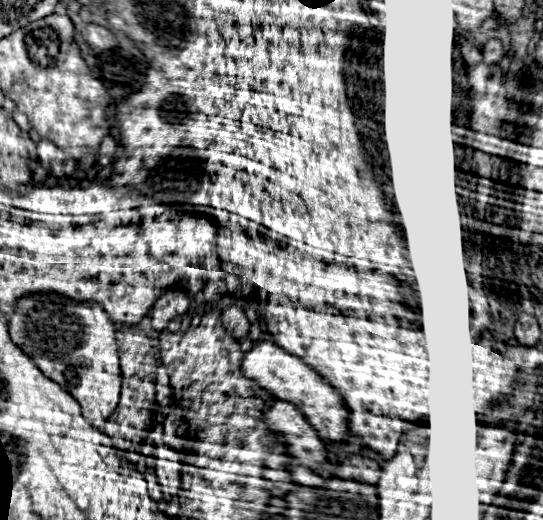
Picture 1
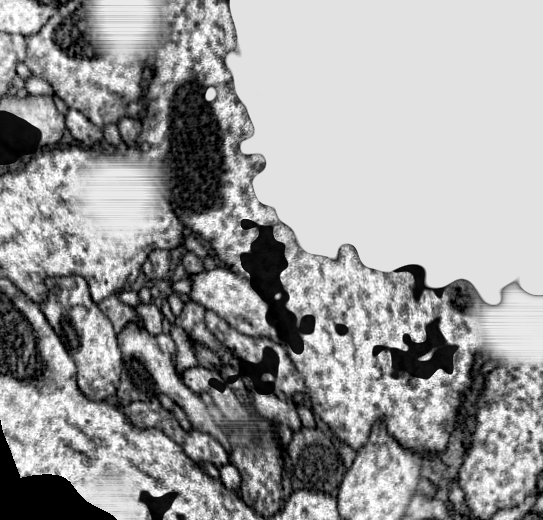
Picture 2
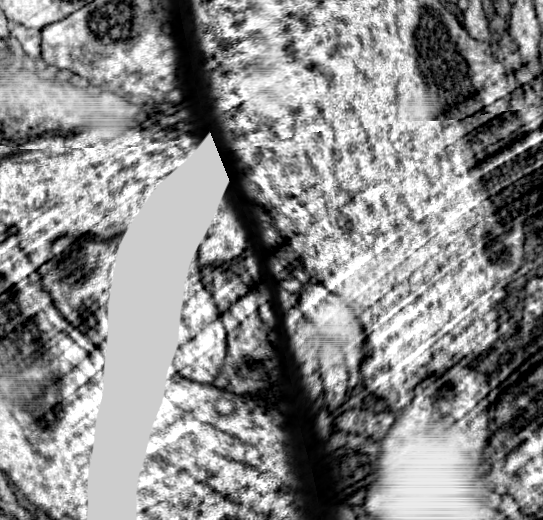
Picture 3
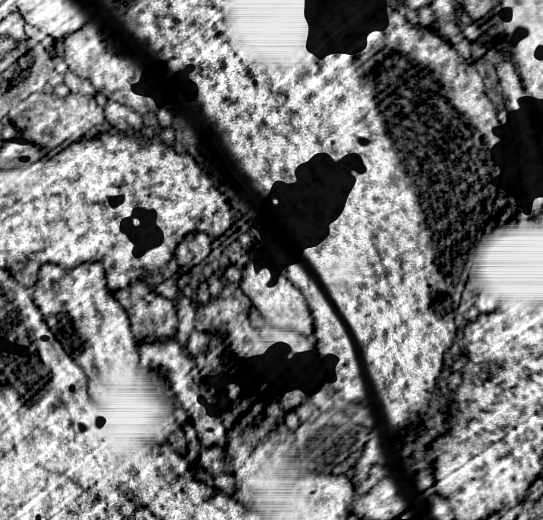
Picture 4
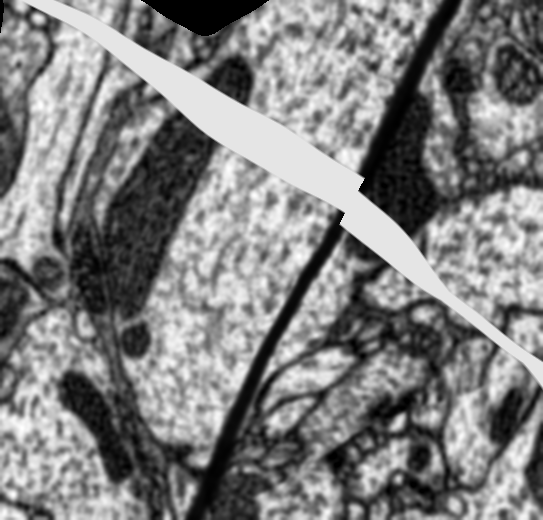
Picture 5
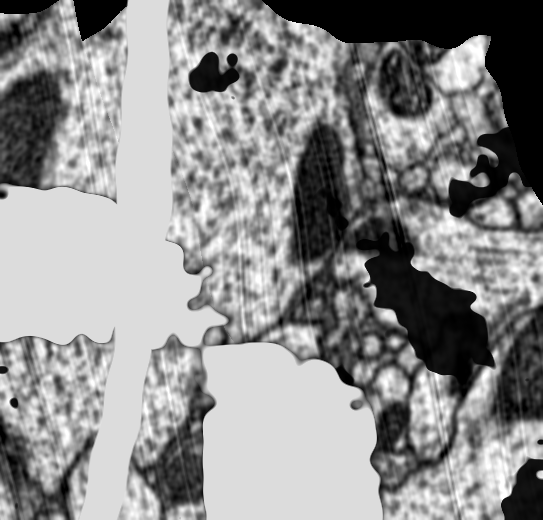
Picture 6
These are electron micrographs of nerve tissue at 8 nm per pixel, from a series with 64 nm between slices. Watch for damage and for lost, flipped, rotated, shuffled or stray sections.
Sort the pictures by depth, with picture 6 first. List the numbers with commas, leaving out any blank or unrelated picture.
6, 2, 4, 5, 3, 1

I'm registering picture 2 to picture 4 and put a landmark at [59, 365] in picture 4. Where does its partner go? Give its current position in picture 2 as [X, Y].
[57, 362]

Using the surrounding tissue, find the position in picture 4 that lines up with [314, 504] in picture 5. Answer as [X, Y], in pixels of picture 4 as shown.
[247, 459]

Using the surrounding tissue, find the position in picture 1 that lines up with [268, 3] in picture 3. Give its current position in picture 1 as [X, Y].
[261, 46]

